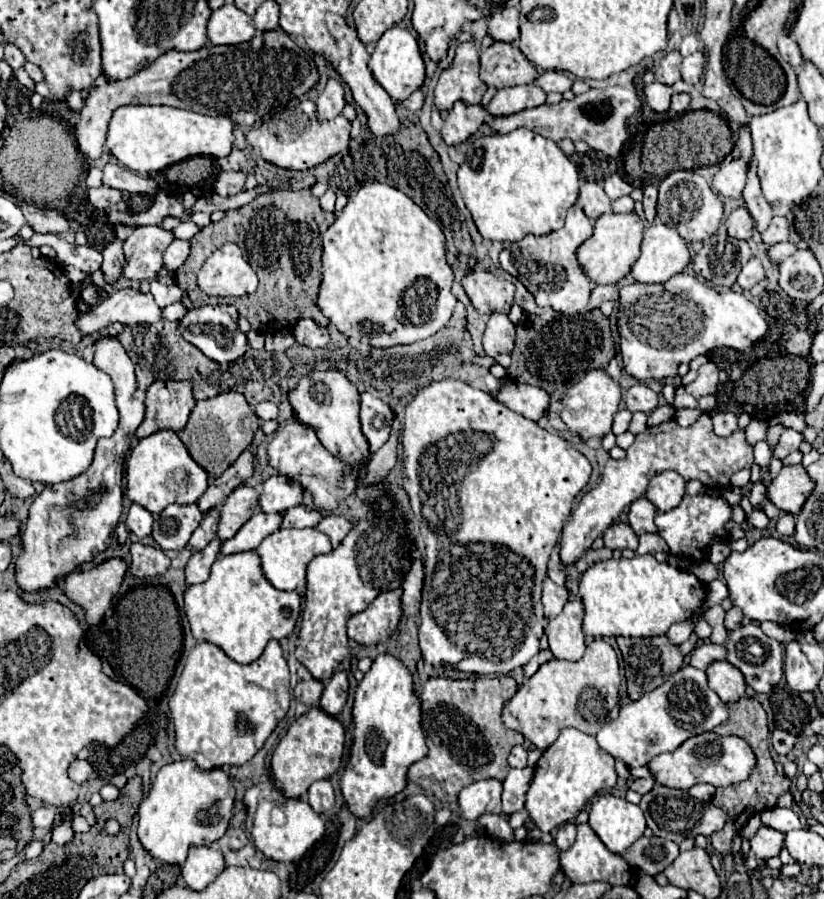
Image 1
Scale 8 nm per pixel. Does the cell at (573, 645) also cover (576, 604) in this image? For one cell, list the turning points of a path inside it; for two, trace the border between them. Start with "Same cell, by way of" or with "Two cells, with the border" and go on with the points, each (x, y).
Same cell, by way of (566, 626)

